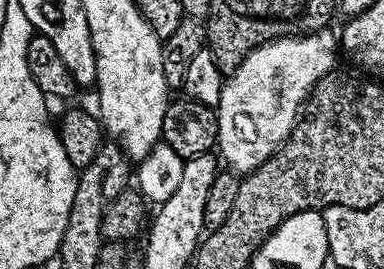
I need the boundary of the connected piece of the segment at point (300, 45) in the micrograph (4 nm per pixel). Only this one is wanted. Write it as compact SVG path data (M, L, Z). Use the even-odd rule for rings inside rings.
M324 27L318 28L316 31L305 31L300 36L288 36L280 37L274 41L268 41L264 45L259 45L246 54L243 58L242 63L237 68L234 68L228 76L224 78L221 87L221 98L219 103L215 107L217 115L217 143L215 146L216 152L219 154L220 160L225 161L230 170L238 175L246 175L253 173L257 168L270 156L272 156L282 145L285 144L285 140L289 137L289 132L293 129L294 125L297 124L297 118L309 96L309 92L313 89L313 85L320 77L327 75L336 65L337 61L337 41L328 33Z

